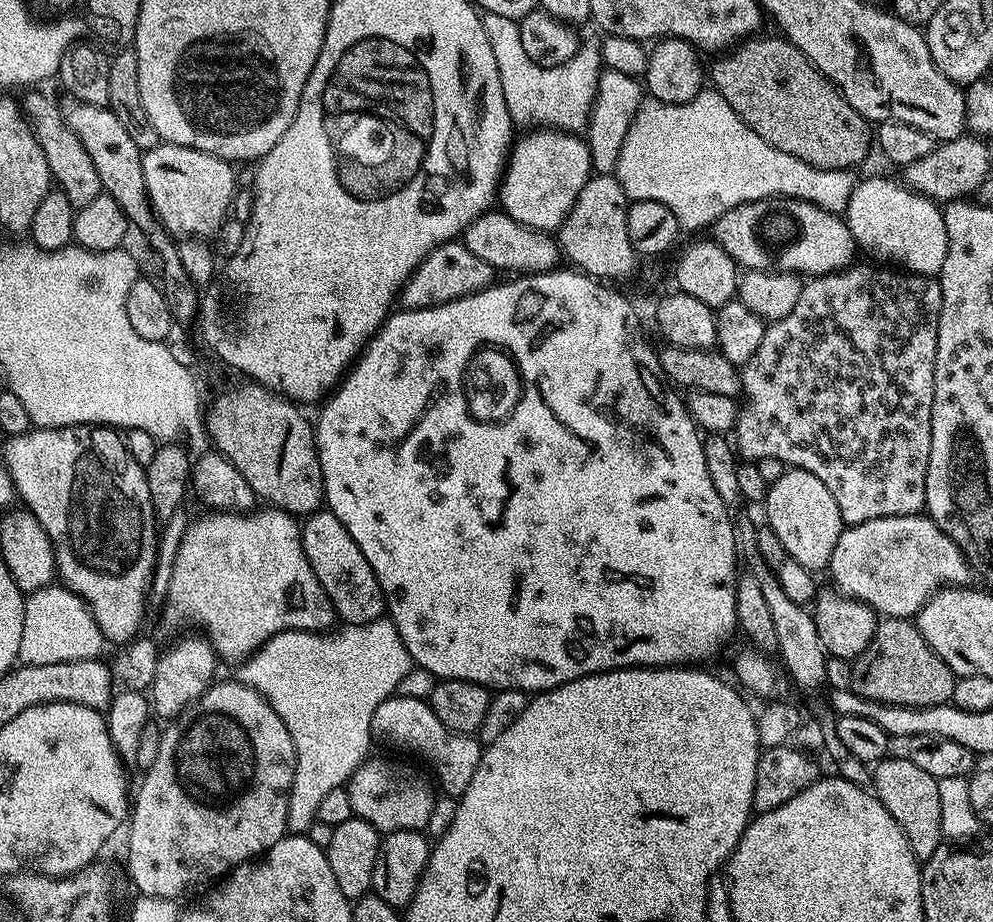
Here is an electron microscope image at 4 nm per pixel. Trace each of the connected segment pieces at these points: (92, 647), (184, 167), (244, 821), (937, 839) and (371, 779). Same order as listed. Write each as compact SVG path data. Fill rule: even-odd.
M60 584L29 593L24 599L19 661L30 665L97 659L106 641L83 599Z
M161 142L143 153L142 174L146 180L146 190L152 203L152 211L160 219L160 224L173 238L209 238L224 224L232 199L236 196L236 172L231 163L214 154L199 152L186 146Z
M229 678L225 684L213 683L195 702L188 705L179 716L175 717L161 731L158 742L158 758L154 758L154 766L150 766L143 773L144 781L140 789L135 789L134 803L130 808L130 827L128 832L128 876L132 879L135 890L141 896L157 896L158 898L180 898L187 888L200 884L203 880L215 881L223 877L239 864L247 864L270 851L280 839L288 832L286 810L288 809L288 791L292 788L292 779L296 773L296 751L294 742L290 738L290 730L278 718L275 710L268 705L260 693L255 692L248 685Z
M895 754L879 761L871 769L871 787L874 794L890 810L890 818L902 826L902 834L906 834L906 842L910 842L910 850L917 860L923 862L934 854L934 850L942 847L942 809L938 802L938 780L926 770L914 766L907 755Z
M369 758L347 782L353 817L370 822L381 834L398 830L424 830L435 806L437 793L432 793L433 781L428 781L416 768L400 760Z

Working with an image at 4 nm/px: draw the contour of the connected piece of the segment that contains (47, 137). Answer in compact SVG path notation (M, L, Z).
M28 90L22 96L22 107L25 116L28 117L32 130L35 132L38 142L42 146L42 154L46 154L46 162L52 171L55 187L70 198L73 208L87 206L94 202L94 198L102 195L98 170L94 170L94 162L90 154L86 154L82 142L78 142L78 134L70 130L70 126L64 120L64 114L59 103L55 104L44 90Z

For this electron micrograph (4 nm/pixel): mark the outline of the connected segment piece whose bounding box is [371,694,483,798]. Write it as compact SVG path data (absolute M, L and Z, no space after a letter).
M397 694L389 696L371 715L371 732L376 739L396 750L410 752L433 764L441 784L441 791L459 798L474 776L481 760L483 747L473 735L452 732L439 721L429 701L423 698L402 697Z

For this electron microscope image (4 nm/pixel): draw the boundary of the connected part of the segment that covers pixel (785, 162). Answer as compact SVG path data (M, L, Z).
M701 90L685 104L645 99L622 143L614 171L616 181L622 186L629 201L649 200L670 206L670 210L674 210L674 218L678 218L685 233L696 232L707 224L708 227L715 225L722 214L746 202L778 196L805 200L827 212L847 213L852 192L858 183L858 176L854 173L847 168L815 168L802 162L802 158L794 158L794 154L786 154L770 146L770 142L758 138L758 134L754 134L754 130L750 130L750 126L746 126L746 122L734 114L734 110L730 110L730 102L726 102L726 98L722 98L722 94L715 90Z

